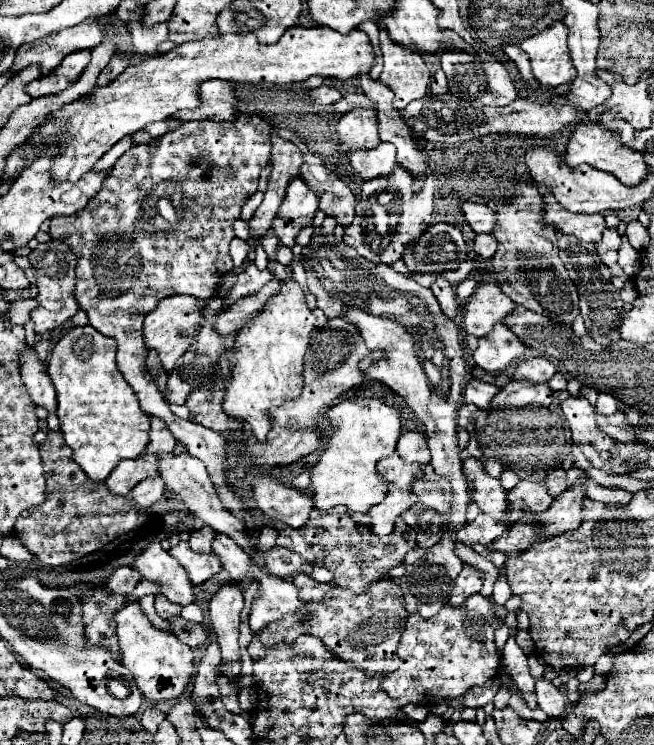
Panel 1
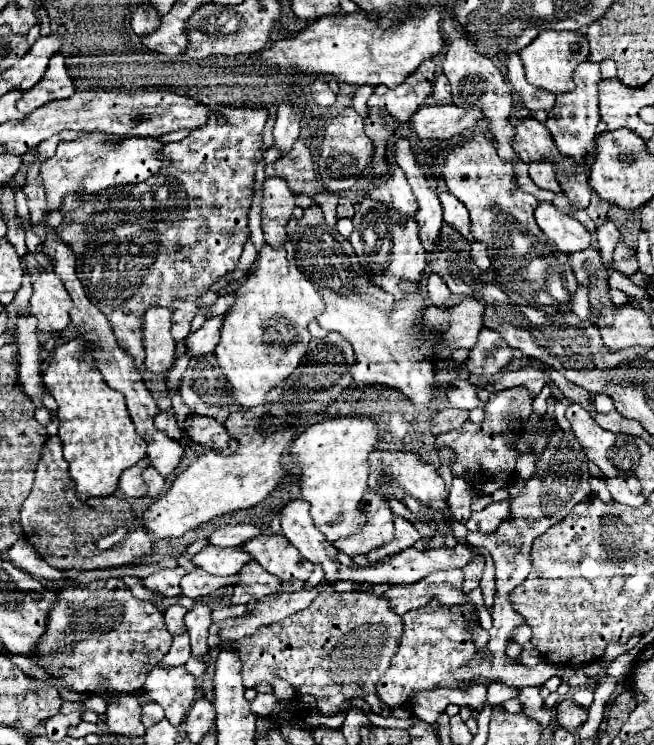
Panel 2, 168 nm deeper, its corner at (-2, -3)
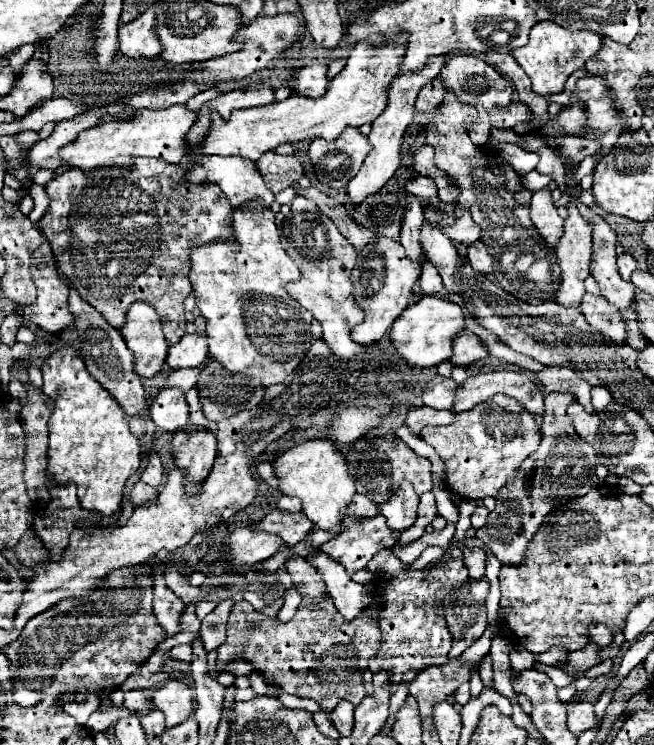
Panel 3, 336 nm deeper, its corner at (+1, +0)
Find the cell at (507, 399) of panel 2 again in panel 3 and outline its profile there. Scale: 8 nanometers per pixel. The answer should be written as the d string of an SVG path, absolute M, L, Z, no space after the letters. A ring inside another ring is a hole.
M504 395L492 397L480 409L462 411L450 425L426 425L420 439L430 443L446 467L446 489L464 499L496 497L496 493L514 481L520 463L538 449L538 427L524 407Z

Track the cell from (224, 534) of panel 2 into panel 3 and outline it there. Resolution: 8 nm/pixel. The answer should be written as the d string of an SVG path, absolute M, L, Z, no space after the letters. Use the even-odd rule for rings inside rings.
M274 509L270 515L266 515L260 523L252 525L256 529L266 529L268 533L280 535L286 545L296 545L314 525L304 517L304 513L290 513L290 511L280 511Z

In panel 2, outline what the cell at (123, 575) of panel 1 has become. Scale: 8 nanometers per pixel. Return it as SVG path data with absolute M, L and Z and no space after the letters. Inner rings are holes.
M173 568L173 570L157 570L155 574L143 578L143 586L151 592L159 592L163 596L177 596L181 594L179 582L187 572L183 568Z

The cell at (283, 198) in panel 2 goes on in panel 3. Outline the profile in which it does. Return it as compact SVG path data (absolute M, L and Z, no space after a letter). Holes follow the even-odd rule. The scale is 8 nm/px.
M216 155L202 157L194 167L188 169L186 177L190 183L196 183L196 185L206 185L206 183L218 185L222 189L222 193L228 197L228 201L232 203L232 207L238 207L252 199L262 199L266 203L266 207L270 207L274 201L274 195L266 187L262 175L256 171L256 165L242 157L216 157Z

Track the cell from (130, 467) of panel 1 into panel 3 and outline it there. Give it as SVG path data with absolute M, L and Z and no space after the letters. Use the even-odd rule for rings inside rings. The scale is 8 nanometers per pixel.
M138 481L138 483L134 485L130 497L132 497L132 501L134 501L136 507L138 507L138 505L152 505L152 503L156 503L158 489L156 489L156 487L150 487L150 485L142 483L142 481Z

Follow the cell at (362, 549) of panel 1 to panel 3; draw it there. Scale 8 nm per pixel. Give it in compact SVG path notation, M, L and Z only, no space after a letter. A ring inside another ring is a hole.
M402 481L398 491L394 491L380 509L392 531L404 531L414 525L416 513L418 513L418 503L420 503L420 497L414 491L412 483Z

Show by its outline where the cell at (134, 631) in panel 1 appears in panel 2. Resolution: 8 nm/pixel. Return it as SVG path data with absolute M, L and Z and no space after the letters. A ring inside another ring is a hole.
M155 664L147 674L143 692L151 702L163 706L165 718L173 726L179 726L195 700L197 678L189 674L183 664L173 668Z

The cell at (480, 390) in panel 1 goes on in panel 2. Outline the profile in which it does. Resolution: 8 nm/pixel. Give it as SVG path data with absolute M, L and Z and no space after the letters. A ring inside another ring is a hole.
M455 378L451 382L451 392L447 394L447 398L453 408L473 410L473 408L485 406L485 402L479 398L479 386L471 384L469 380L463 380L463 378Z

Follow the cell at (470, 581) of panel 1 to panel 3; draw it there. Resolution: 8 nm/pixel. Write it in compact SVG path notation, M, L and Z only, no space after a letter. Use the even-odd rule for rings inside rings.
M464 547L462 557L468 569L468 575L472 579L480 579L484 575L484 565L486 565L486 555L480 547Z

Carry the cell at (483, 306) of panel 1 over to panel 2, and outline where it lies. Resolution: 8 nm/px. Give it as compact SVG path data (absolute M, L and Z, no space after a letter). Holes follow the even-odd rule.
M465 298L457 306L441 312L435 306L427 306L423 314L423 324L429 330L443 332L443 340L449 348L473 348L479 332L483 330L485 302L475 298Z

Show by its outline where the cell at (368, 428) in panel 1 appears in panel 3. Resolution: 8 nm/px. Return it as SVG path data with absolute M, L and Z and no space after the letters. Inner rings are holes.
M326 439L304 441L288 449L280 457L276 457L272 465L280 481L278 489L284 495L298 497L302 501L302 511L308 515L308 519L314 521L316 527L338 535L342 523L342 511L350 505L356 487L354 487L354 477L348 473L348 463L344 455L336 451L334 443Z

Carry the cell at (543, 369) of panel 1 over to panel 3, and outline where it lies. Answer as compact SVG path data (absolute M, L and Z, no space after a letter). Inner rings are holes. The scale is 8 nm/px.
M492 371L468 377L458 389L452 405L454 413L468 411L474 405L498 395L510 395L518 399L524 409L532 415L544 415L544 393L542 389L526 375L516 371Z

